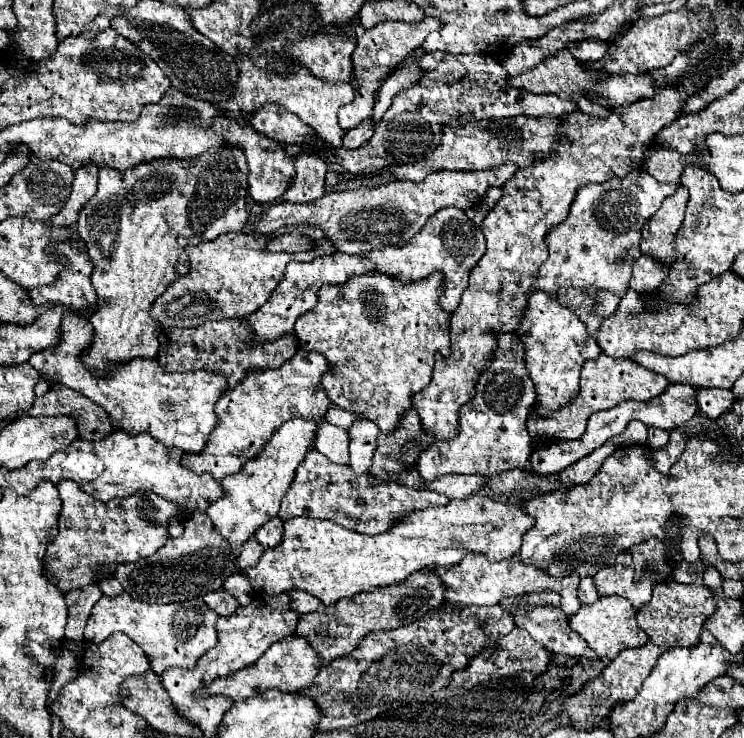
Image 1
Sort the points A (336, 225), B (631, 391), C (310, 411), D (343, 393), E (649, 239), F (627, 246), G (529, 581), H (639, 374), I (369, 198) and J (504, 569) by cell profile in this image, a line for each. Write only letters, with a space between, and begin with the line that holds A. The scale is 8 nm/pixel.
A I
B H
C
D
E
F
G J

